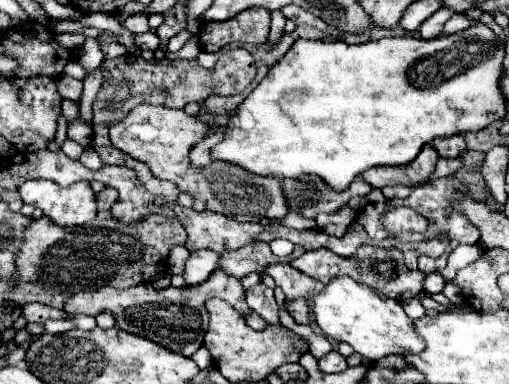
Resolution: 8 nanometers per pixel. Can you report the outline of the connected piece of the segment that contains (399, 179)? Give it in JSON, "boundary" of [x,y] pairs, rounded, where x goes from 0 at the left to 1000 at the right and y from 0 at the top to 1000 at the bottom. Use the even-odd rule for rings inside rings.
{"boundary":[[[837,378],[825,404],[802,424],[802,430],[786,430],[786,435],[739,435],[739,440],[723,440],[711,461],[719,477],[727,477],[731,487],[754,487],[754,482],[802,482],[802,487],[821,487],[833,482],[861,424],[861,398],[849,378]]]}

